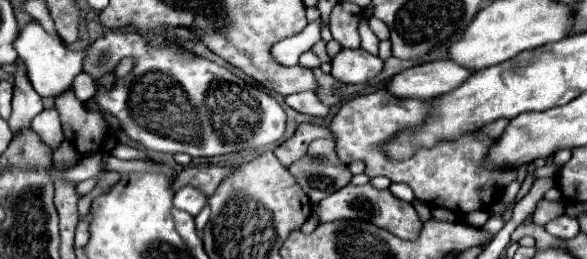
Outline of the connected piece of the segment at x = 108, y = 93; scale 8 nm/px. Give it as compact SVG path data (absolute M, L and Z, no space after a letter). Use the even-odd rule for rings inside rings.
M107 30L87 48L85 72L97 80L97 104L119 120L121 130L131 140L143 144L149 150L169 154L185 152L197 158L269 146L283 136L285 112L273 96L205 58L181 60L177 56L179 48L179 44L169 44L165 48L147 48L147 42L141 34L125 30ZM127 56L135 58L135 68L131 70L131 74L123 80L117 80L111 90L103 90L99 86L99 78L105 72L113 72L115 64ZM215 84L219 90L223 90L225 96L219 94L211 98L211 86ZM233 96L241 96L241 110L237 102L237 110L229 114L227 104L233 100ZM219 106L223 106L219 116L223 120L227 116L227 120L215 124L213 114Z

